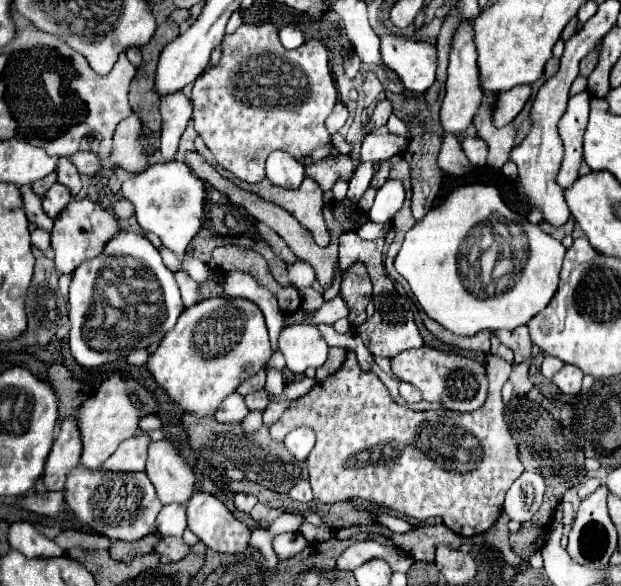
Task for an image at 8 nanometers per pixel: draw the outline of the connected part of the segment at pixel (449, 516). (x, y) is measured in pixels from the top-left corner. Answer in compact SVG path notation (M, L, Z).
M348 351L342 367L336 373L316 383L304 397L290 403L278 423L271 425L270 435L282 442L292 429L300 425L308 425L316 431L316 445L308 455L314 499L324 503L364 499L420 521L442 517L444 525L454 533L472 537L488 531L496 523L502 513L506 491L524 471L524 465L518 459L516 443L512 441L504 421L504 403L500 397L500 389L510 377L510 369L512 363L504 361L502 357L494 353L486 355L488 397L476 411L412 411L398 405L378 375L374 371L362 371L356 361L356 353Z

